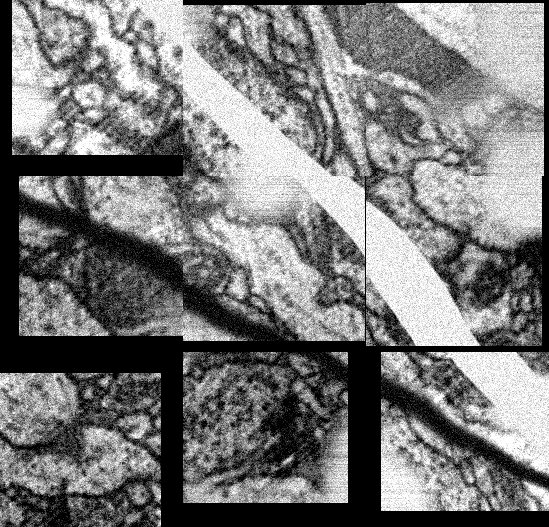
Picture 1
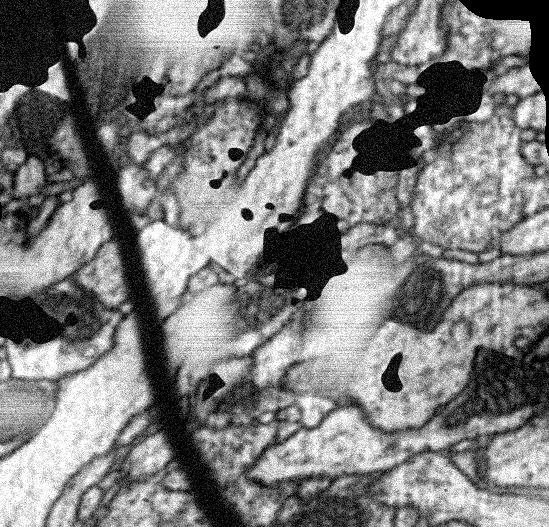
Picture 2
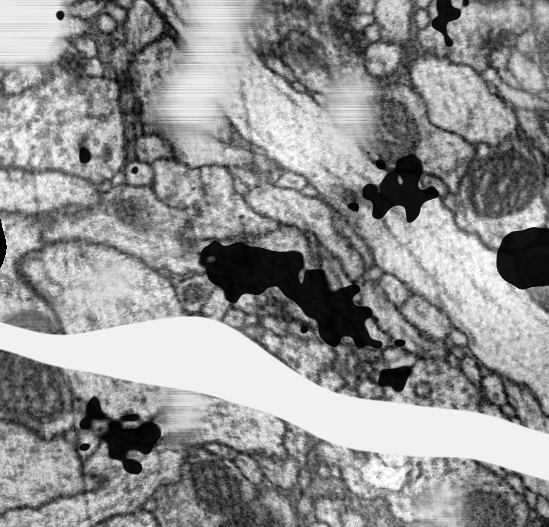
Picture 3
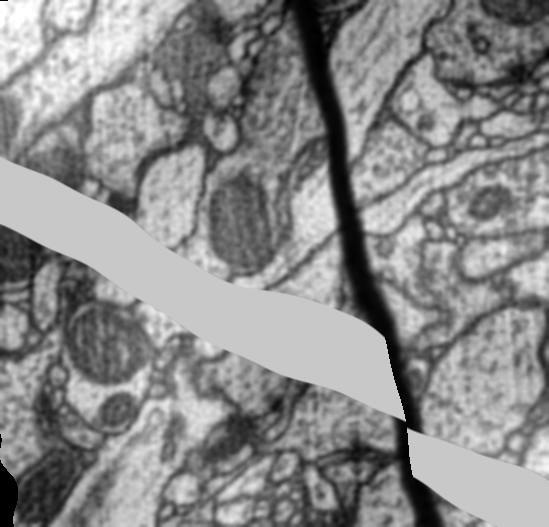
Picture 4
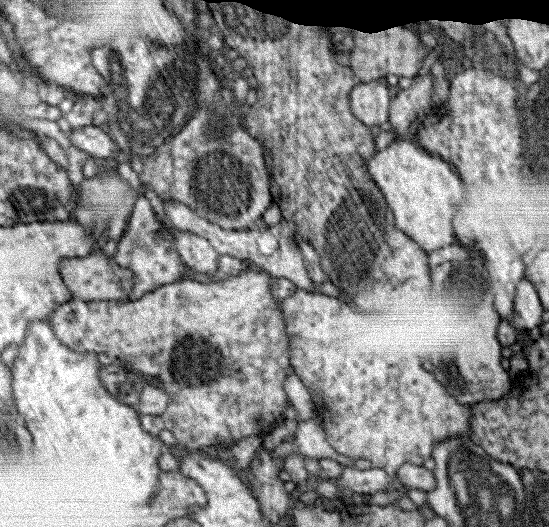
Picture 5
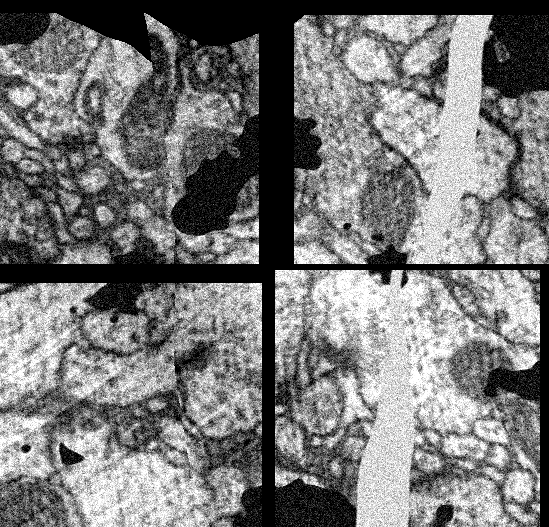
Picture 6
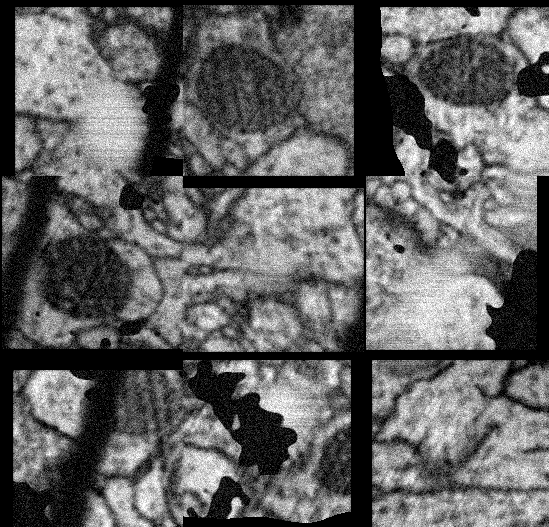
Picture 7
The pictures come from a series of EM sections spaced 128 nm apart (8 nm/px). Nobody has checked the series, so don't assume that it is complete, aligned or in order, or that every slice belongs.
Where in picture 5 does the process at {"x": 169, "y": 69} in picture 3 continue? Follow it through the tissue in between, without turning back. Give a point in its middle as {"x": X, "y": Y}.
{"x": 225, "y": 181}

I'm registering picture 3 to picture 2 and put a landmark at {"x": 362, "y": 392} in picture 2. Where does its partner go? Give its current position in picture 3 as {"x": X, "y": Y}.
{"x": 169, "y": 310}

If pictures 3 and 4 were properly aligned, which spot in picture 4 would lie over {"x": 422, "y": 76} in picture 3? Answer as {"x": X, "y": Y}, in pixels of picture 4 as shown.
{"x": 188, "y": 180}

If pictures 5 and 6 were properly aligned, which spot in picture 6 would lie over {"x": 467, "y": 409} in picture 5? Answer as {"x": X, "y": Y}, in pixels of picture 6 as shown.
{"x": 510, "y": 352}

